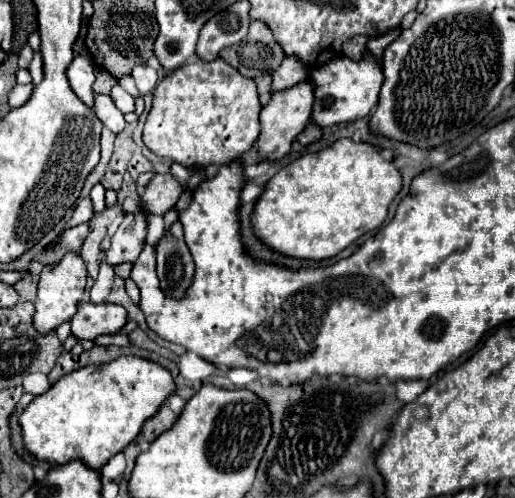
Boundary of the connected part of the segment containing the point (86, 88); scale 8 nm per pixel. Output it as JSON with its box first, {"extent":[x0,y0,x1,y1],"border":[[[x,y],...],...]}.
{"extent":[67,56,95,108],"border":[[[77,56],[69,68],[67,68],[67,76],[69,76],[69,84],[73,88],[73,92],[89,106],[93,108],[95,102],[95,92],[93,92],[93,84],[95,84],[95,74],[93,74],[93,64],[91,60],[85,60],[83,56]]]}

